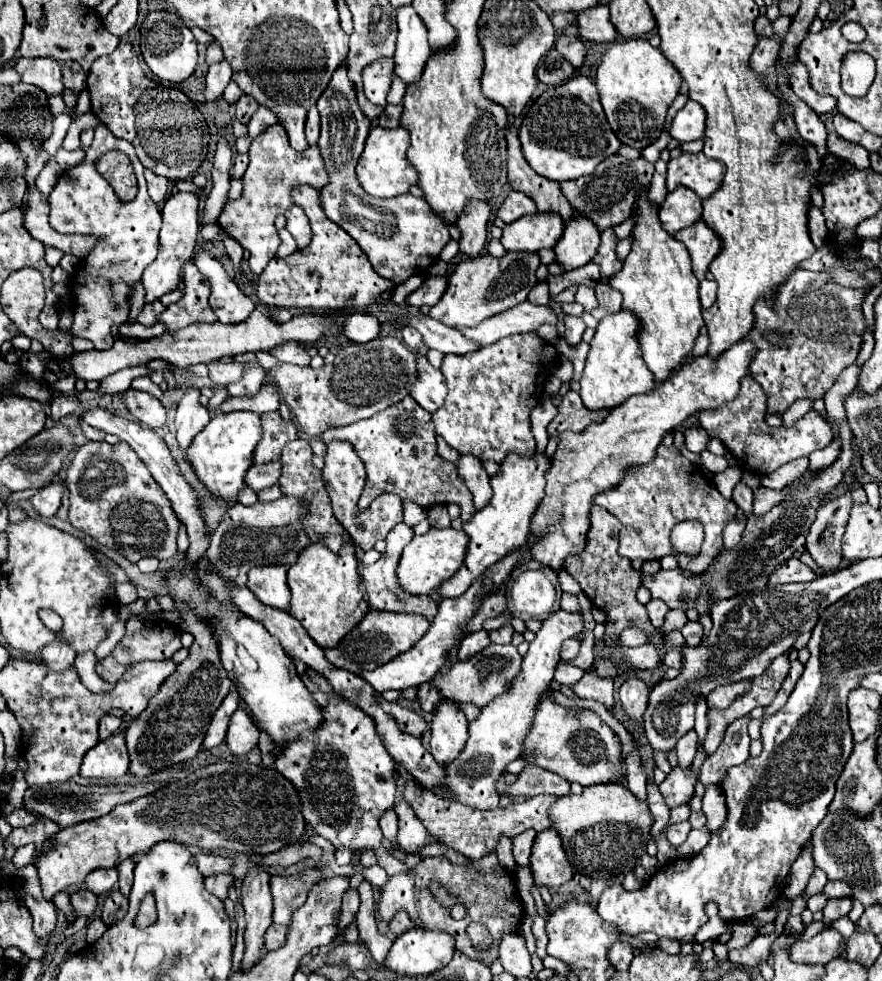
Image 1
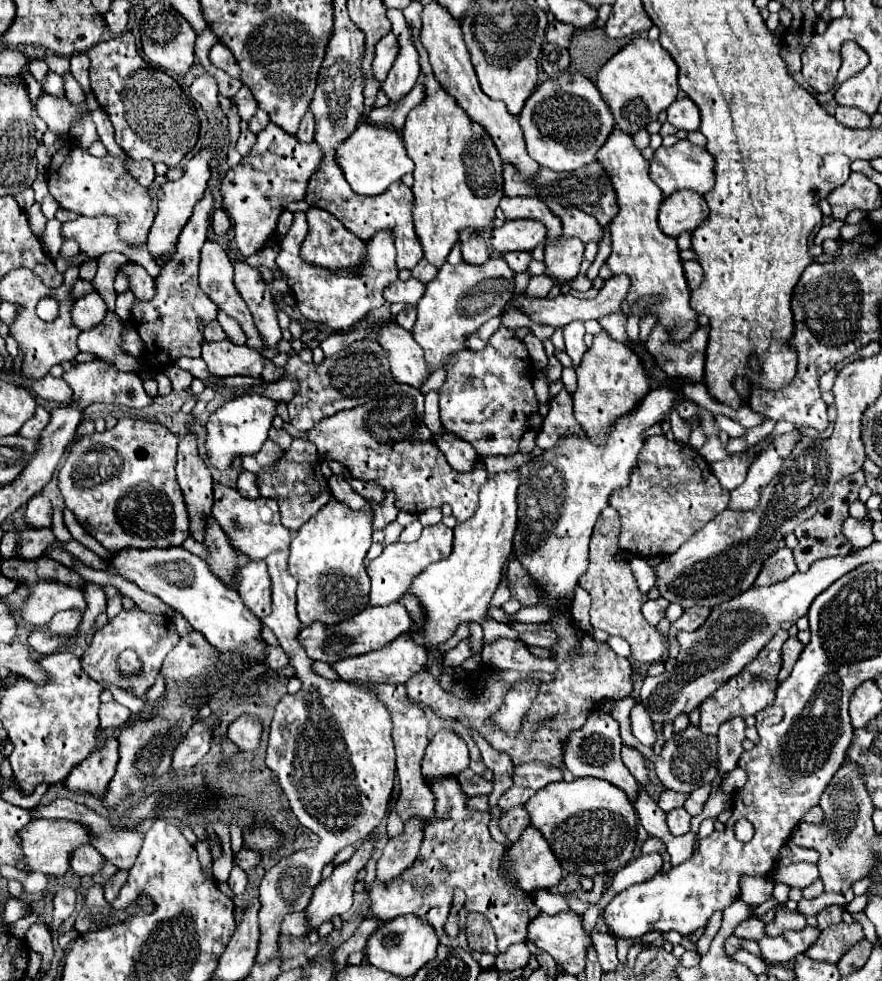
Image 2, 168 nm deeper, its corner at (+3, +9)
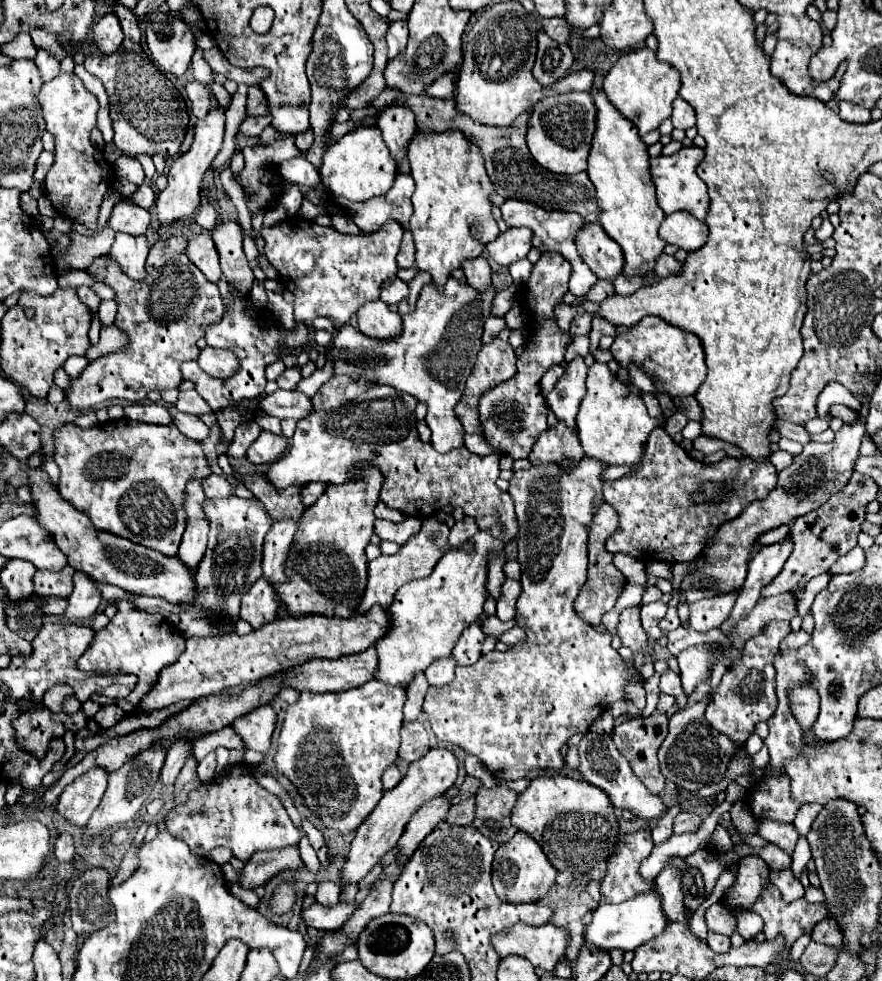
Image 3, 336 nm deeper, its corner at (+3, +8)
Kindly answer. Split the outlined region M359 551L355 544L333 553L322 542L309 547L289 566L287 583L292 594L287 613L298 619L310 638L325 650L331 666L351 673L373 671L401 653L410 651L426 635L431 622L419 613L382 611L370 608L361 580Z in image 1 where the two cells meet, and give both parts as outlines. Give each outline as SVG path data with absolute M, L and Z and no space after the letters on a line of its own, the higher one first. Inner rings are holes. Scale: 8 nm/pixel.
M311 542L309 547L296 560L294 565L289 566L287 583L292 594L287 613L298 619L301 627L306 630L310 638L319 645L322 650L336 647L367 613L370 606L367 602L367 591L361 580L359 551L355 544L346 545L339 553L333 553L322 542Z
M370 608L369 613L340 643L337 643L336 647L325 650L325 657L331 666L346 669L351 673L373 671L386 665L401 653L410 651L411 647L414 647L414 644L426 635L430 624L431 622L419 613L391 612Z

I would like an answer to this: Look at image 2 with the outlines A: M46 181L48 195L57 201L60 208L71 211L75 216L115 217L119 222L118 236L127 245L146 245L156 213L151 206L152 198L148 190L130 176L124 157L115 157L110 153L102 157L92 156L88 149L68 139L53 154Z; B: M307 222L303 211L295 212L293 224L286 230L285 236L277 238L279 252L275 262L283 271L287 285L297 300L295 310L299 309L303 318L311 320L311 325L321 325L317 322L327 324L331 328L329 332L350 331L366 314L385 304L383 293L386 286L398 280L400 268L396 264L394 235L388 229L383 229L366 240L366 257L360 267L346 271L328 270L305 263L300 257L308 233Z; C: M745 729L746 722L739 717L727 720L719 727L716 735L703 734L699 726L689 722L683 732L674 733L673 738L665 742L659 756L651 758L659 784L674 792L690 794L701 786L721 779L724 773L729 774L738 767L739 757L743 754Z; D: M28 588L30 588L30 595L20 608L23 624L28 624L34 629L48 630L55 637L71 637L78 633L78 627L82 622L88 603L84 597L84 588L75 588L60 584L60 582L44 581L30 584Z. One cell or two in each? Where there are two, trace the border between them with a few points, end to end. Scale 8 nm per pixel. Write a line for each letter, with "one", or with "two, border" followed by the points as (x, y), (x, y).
A: one
B: one
C: two, border (716, 734), (718, 756), (718, 778)
D: two, border (82, 613), (75, 608), (58, 611), (48, 621), (45, 626), (46, 629)

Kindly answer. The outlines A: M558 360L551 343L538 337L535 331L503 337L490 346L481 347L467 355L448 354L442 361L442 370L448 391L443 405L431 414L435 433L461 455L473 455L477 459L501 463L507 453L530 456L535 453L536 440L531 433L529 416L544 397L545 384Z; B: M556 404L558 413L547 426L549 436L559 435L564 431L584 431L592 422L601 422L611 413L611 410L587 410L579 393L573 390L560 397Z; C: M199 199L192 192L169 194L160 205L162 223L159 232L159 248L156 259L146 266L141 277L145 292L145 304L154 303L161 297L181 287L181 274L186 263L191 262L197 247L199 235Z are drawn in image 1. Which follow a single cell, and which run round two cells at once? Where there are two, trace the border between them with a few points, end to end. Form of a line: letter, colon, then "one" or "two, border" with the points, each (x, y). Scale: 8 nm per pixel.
A: one
B: one
C: one

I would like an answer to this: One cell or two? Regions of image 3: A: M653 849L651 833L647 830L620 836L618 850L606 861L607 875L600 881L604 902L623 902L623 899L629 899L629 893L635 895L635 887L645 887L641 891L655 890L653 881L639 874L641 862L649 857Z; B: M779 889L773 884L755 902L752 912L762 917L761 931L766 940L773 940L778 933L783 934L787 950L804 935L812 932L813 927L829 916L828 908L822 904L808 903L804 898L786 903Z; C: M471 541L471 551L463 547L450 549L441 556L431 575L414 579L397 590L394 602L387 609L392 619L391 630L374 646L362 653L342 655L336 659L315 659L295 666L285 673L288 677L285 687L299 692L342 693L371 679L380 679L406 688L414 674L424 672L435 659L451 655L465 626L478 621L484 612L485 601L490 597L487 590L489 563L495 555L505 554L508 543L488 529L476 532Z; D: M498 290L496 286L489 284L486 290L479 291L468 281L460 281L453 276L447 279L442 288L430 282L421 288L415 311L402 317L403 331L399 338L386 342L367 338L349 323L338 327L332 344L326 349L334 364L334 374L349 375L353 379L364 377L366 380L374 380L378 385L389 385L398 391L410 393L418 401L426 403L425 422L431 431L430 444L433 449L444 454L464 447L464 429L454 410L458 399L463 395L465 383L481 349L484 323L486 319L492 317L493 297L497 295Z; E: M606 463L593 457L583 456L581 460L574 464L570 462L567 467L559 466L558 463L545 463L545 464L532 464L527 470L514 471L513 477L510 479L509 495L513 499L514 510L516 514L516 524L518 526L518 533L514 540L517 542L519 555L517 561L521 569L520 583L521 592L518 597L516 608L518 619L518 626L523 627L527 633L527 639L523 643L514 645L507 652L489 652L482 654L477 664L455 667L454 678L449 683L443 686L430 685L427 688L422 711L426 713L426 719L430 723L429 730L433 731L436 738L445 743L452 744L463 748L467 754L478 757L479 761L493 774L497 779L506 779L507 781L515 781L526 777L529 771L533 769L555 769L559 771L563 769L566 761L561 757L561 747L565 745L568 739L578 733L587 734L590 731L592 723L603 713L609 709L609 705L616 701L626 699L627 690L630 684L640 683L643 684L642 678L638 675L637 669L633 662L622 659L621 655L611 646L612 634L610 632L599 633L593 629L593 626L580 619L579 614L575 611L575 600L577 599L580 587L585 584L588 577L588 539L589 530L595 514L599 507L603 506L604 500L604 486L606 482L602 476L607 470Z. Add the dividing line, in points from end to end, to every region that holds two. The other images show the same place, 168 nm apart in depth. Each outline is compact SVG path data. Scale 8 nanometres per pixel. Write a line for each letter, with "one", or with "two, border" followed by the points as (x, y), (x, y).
A: one
B: one
C: two, border (374, 645), (378, 659), (376, 678)
D: one
E: one

